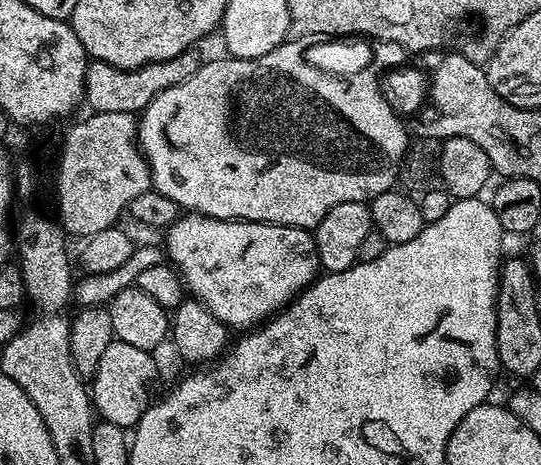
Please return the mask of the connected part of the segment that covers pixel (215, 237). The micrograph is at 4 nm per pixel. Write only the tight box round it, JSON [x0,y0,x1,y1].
[163,214,321,330]

